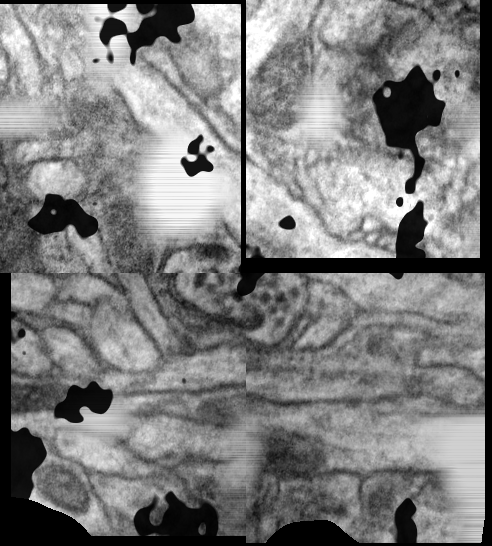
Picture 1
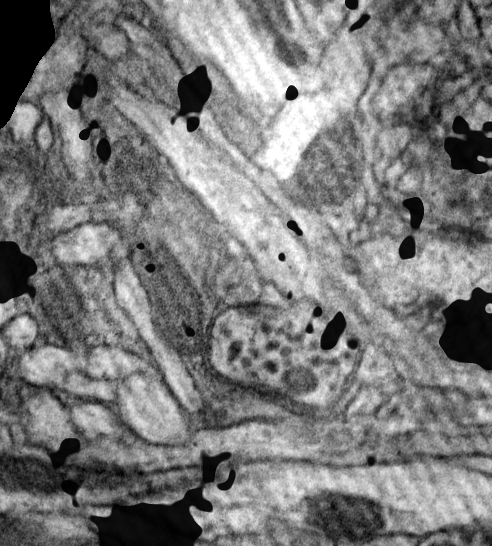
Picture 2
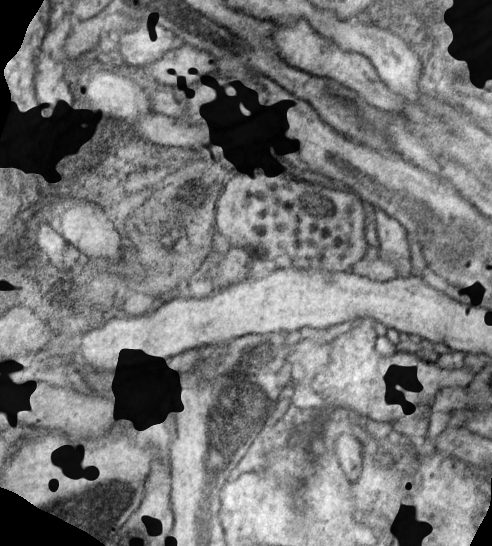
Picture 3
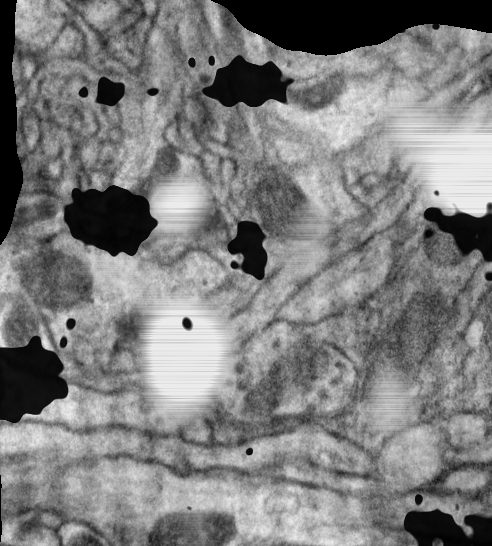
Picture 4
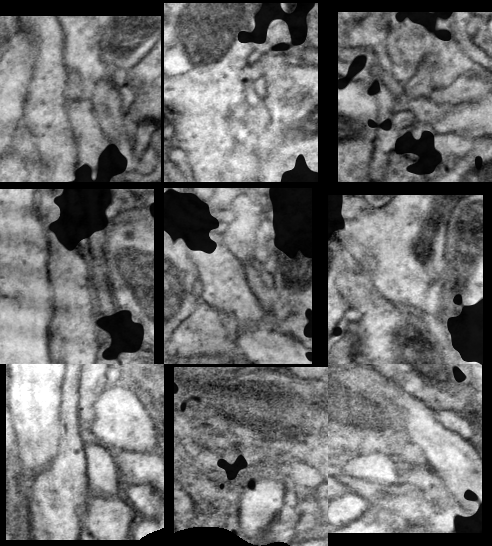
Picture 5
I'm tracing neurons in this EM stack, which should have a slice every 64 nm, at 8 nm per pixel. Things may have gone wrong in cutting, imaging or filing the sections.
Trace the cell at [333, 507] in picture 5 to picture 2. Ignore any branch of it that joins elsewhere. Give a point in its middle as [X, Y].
[25, 116]

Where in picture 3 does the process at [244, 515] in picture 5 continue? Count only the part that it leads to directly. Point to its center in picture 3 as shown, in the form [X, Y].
[86, 227]

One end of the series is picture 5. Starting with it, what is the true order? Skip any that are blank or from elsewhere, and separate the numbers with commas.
5, 4, 2, 1, 3

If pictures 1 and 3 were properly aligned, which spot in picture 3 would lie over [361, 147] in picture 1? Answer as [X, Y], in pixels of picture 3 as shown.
[334, 405]

